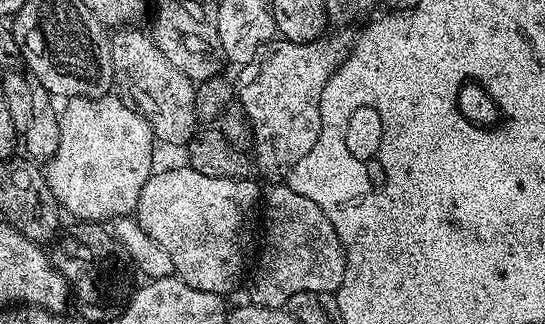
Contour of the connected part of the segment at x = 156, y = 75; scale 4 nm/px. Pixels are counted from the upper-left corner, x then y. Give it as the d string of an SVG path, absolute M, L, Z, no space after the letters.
M124 26L111 33L110 58L115 83L140 115L148 119L152 135L157 141L187 144L190 139L188 116L190 120L194 113L196 84L186 74L182 74L182 70L178 70L174 62L162 54L162 50L158 50L151 35L144 33L143 36L138 29L136 26Z

